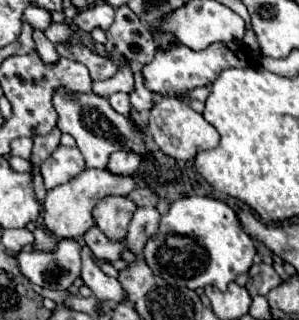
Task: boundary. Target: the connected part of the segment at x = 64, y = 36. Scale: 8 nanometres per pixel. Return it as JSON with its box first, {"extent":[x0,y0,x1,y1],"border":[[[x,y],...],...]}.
{"extent":[45,24,73,44],"border":[[[51,24],[47,30],[45,30],[45,36],[51,40],[51,42],[55,42],[55,44],[59,44],[59,42],[67,42],[71,36],[73,36],[73,30],[69,28],[69,24]]]}

